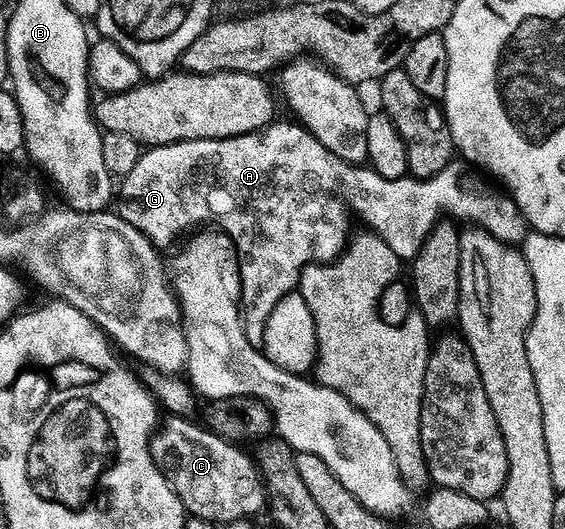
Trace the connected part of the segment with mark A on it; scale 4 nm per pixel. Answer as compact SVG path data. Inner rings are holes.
M275 122L261 132L227 140L198 140L198 152L206 152L206 156L202 156L202 160L206 160L206 168L202 168L202 172L222 172L222 176L206 176L206 184L214 188L214 180L218 180L218 188L210 192L210 204L214 204L214 212L222 216L222 230L231 236L238 251L242 275L241 319L252 346L262 348L264 330L268 326L268 318L272 318L272 310L276 310L284 297L299 287L302 271L310 264L336 261L346 252L352 231L350 232L350 216L346 213L342 188L350 192L350 204L367 224L365 227L384 238L384 242L396 250L403 262L418 259L424 242L443 218L471 220L469 223L473 227L492 234L500 242L511 246L525 245L528 225L514 199L497 187L489 188L481 180L481 175L473 176L470 173L473 172L471 165L465 162L449 164L439 176L431 180L380 178L380 174L370 166L353 168L350 164L343 163L325 149L309 129L301 123L293 123ZM210 156L230 156L230 160L210 160Z

